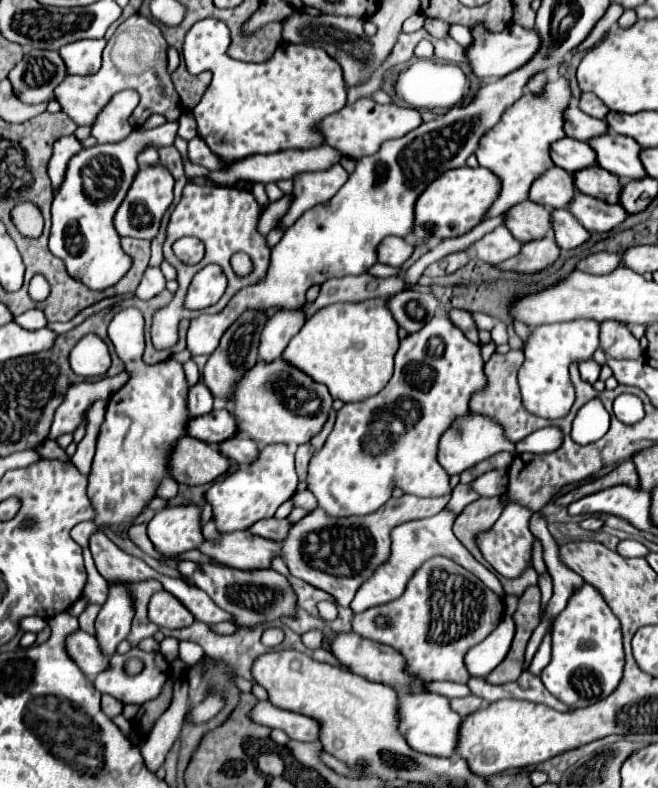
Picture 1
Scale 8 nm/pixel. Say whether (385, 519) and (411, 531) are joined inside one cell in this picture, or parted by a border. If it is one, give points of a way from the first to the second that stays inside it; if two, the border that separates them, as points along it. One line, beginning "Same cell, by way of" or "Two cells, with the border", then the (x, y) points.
Two cells, with the border (356, 593), (360, 586), (372, 576), (376, 568), (390, 557), (390, 536), (391, 531), (396, 526), (422, 518), (429, 518), (445, 510)

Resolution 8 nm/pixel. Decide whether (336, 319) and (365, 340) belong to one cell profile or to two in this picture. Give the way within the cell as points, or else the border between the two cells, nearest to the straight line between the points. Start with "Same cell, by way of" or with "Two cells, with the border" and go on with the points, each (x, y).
Same cell, by way of (350, 329)

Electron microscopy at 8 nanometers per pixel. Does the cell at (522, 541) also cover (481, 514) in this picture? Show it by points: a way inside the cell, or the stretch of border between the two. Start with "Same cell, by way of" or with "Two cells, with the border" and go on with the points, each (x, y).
Two cells, with the border (492, 570), (492, 566), (484, 560), (480, 548), (475, 545), (476, 534), (489, 531), (496, 523), (496, 520), (502, 515), (506, 502)

